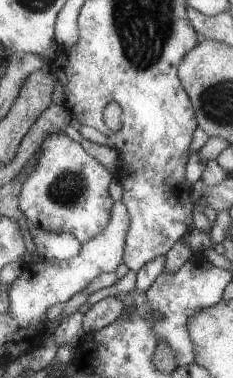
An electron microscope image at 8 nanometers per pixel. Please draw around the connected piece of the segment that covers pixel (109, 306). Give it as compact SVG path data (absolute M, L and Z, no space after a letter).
M119 296L103 298L91 306L83 316L83 331L86 333L86 337L106 329L109 324L116 322L124 310L125 304Z

